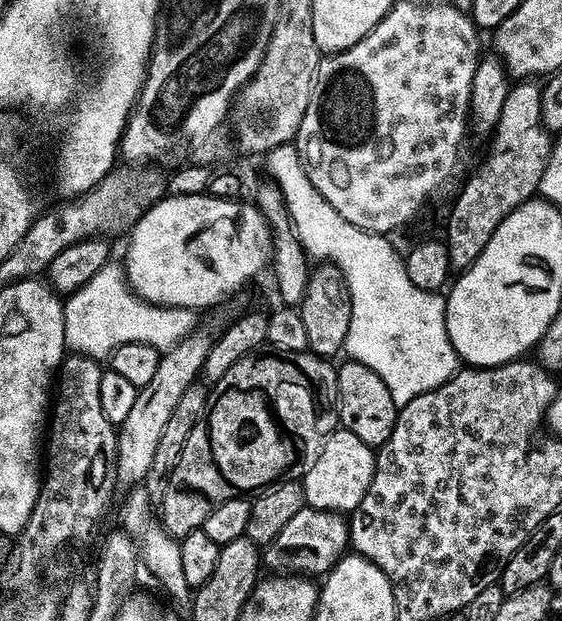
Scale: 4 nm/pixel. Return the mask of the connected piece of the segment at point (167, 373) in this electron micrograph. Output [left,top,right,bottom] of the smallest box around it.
[117,336,213,487]

